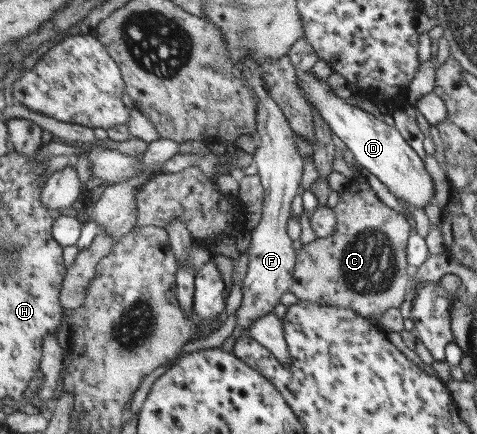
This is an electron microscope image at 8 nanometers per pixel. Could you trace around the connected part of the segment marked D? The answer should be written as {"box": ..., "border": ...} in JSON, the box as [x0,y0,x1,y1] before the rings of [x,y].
{"box":[296,71,435,210],"border":[[[309,71],[297,76],[296,86],[306,103],[317,110],[317,114],[329,125],[329,130],[345,144],[356,164],[376,176],[395,198],[423,210],[425,205],[433,201],[435,188],[424,168],[424,162],[391,126],[367,114],[355,104],[350,104],[348,100],[337,98],[325,80],[313,78]]]}

